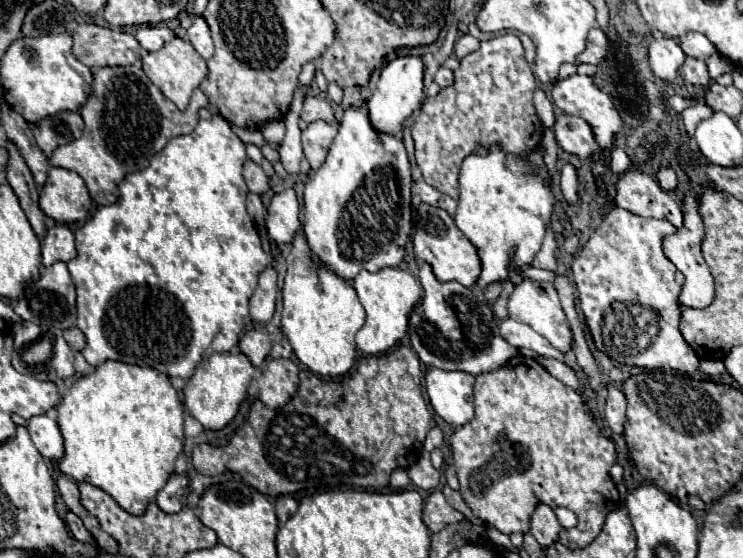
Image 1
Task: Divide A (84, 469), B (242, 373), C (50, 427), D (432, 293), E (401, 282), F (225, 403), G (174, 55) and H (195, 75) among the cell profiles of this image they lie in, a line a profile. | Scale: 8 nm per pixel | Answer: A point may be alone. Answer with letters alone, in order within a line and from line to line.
A
B F
C
D
E
G H

